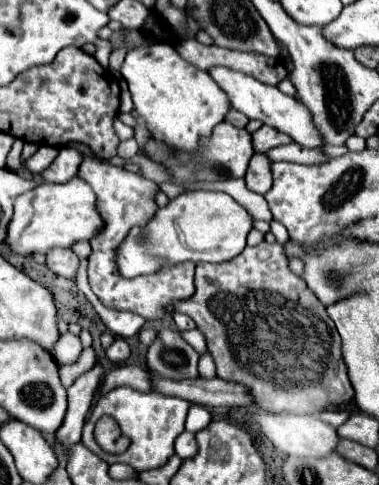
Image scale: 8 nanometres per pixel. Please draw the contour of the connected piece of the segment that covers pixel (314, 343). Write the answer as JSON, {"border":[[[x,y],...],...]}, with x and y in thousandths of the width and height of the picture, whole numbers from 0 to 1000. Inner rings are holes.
{"border":[[[686,499],[681,507],[649,507],[612,540],[586,540],[580,548],[528,544],[517,548],[512,590],[517,598],[501,614],[459,627],[464,643],[496,647],[538,689],[570,751],[570,775],[649,796],[681,841],[707,849],[839,854],[876,833],[929,825],[929,792],[897,730],[897,689],[860,635],[802,590],[802,577],[760,557],[744,503]]]}

